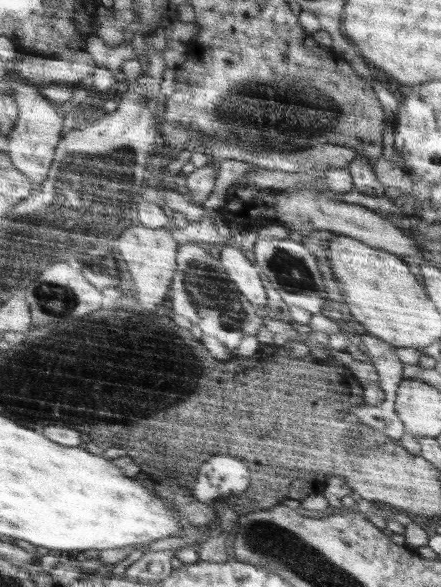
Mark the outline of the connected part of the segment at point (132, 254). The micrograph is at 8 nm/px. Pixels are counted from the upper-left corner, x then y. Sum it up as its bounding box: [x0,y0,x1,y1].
[116,222,179,310]

